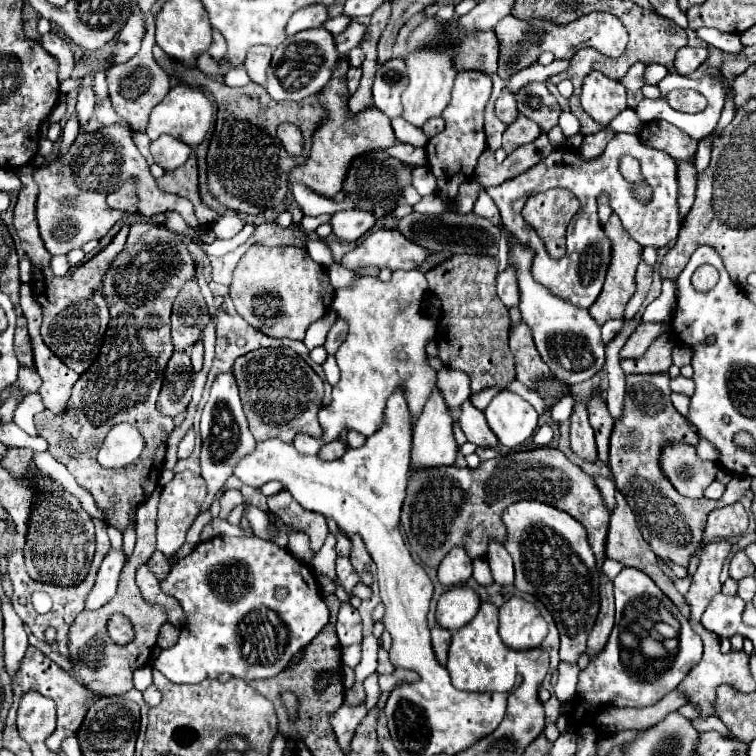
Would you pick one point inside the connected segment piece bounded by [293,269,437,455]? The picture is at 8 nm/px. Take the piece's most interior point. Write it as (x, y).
(385, 348)

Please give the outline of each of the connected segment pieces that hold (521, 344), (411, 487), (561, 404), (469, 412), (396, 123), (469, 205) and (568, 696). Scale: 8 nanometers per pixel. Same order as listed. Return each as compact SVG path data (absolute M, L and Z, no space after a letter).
M519 321L517 325L513 325L509 329L509 349L515 355L517 379L523 385L527 385L529 389L533 389L533 383L537 377L541 377L541 375L549 377L551 375L549 367L545 367L541 355L535 349L531 329L523 321Z
M537 447L531 451L509 453L481 461L477 469L427 467L409 471L407 497L403 501L401 525L413 551L421 557L423 565L439 567L443 557L453 547L465 547L471 559L487 555L489 537L505 541L505 527L501 527L501 511L515 503L515 499L541 499L575 517L589 535L591 551L601 571L605 557L605 541L609 531L611 511L607 509L593 479L573 465L555 447Z
M565 397L565 399L557 401L555 407L551 407L551 417L553 417L553 421L561 423L561 421L569 419L571 413L573 413L573 405L575 405L575 403L573 403L573 397Z
M469 399L461 405L459 427L465 433L467 441L471 441L477 447L495 447L497 445L497 437L489 429L485 415Z
M395 117L391 121L391 125L393 125L393 131L395 131L395 137L401 143L407 143L407 145L413 145L413 147L425 147L427 145L425 133L419 127L407 123L403 117Z
M469 179L469 181L461 183L461 187L459 187L459 197L457 197L459 203L461 203L459 213L469 213L469 211L473 211L473 205L475 205L481 189L483 189L483 185L481 185L477 179Z
M567 661L559 663L559 679L557 679L557 685L555 685L555 697L561 705L575 697L577 675L579 675L577 663L567 663Z

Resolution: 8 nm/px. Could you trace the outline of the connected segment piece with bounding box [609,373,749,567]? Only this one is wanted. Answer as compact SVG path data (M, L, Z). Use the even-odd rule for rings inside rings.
M653 373L653 375L627 375L627 395L625 395L625 411L623 417L615 423L611 435L611 471L617 489L625 495L627 505L635 513L639 531L643 539L649 543L653 553L665 561L687 567L689 559L695 555L703 541L707 515L717 507L727 507L739 501L739 497L749 489L749 477L735 475L731 483L725 487L721 499L685 499L675 491L675 487L661 475L661 467L657 467L657 459L661 455L661 443L665 439L681 439L689 445L697 445L697 433L689 427L687 419L673 407L669 395L669 375Z

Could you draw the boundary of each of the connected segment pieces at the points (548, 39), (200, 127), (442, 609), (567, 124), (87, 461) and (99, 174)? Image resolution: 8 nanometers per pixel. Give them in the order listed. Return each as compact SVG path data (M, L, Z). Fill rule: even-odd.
M601 11L583 15L573 23L561 25L561 27L545 21L521 21L513 15L507 15L505 19L501 19L501 23L497 23L495 31L501 43L499 61L527 61L527 65L533 65L543 51L555 53L557 59L571 59L579 49L593 47L603 55L618 58L627 46L627 35L625 35L623 23L615 15L601 13Z
M177 85L171 87L169 93L165 95L165 99L153 107L151 115L149 115L149 123L147 123L147 135L149 139L157 139L159 135L171 135L187 145L199 145L205 139L205 133L209 129L213 121L213 105L211 101L193 87L187 85Z
M457 585L445 591L437 603L437 621L451 631L469 623L481 605L481 597L467 585Z
M563 113L559 117L559 127L561 127L565 137L573 137L573 135L579 133L579 121L577 121L577 117L573 113Z
M137 217L131 225L125 251L115 259L109 275L105 275L103 293L109 303L111 321L97 363L73 387L73 401L63 417L55 417L51 411L35 415L37 431L49 441L51 455L93 495L97 505L107 513L107 523L119 531L127 529L131 507L137 507L155 491L167 451L167 437L175 427L173 419L163 417L155 403L165 363L173 353L169 325L171 305L183 283L193 277L193 259L179 235L155 225L151 219ZM123 421L141 431L147 447L129 467L103 471L97 463L99 447L107 431Z
M107 125L93 133L79 133L71 149L59 153L47 165L35 167L33 179L39 185L37 197L37 223L41 231L41 239L51 255L67 255L71 249L81 249L91 239L101 239L109 233L109 229L127 219L129 213L111 209L105 203L105 197L125 185L129 179L137 181L137 211L143 217L161 213L161 211L177 211L199 235L205 243L213 243L213 231L201 231L197 227L197 219L193 219L193 205L179 195L163 193L155 179L149 173L149 165L141 157L139 149L133 143L133 131L127 125Z

